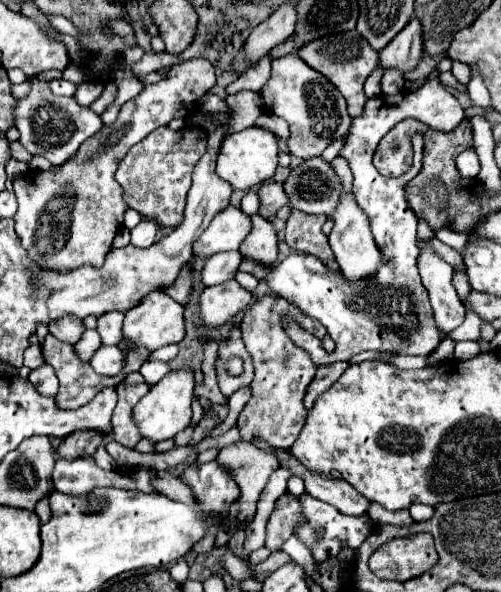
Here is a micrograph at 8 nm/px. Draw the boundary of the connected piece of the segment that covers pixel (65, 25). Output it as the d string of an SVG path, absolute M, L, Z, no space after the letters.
M48 16L48 20L50 20L52 26L54 26L56 30L60 30L60 32L66 32L66 34L70 34L70 36L78 36L78 34L80 34L78 28L76 28L70 20L66 20L66 18L62 18L62 16Z

